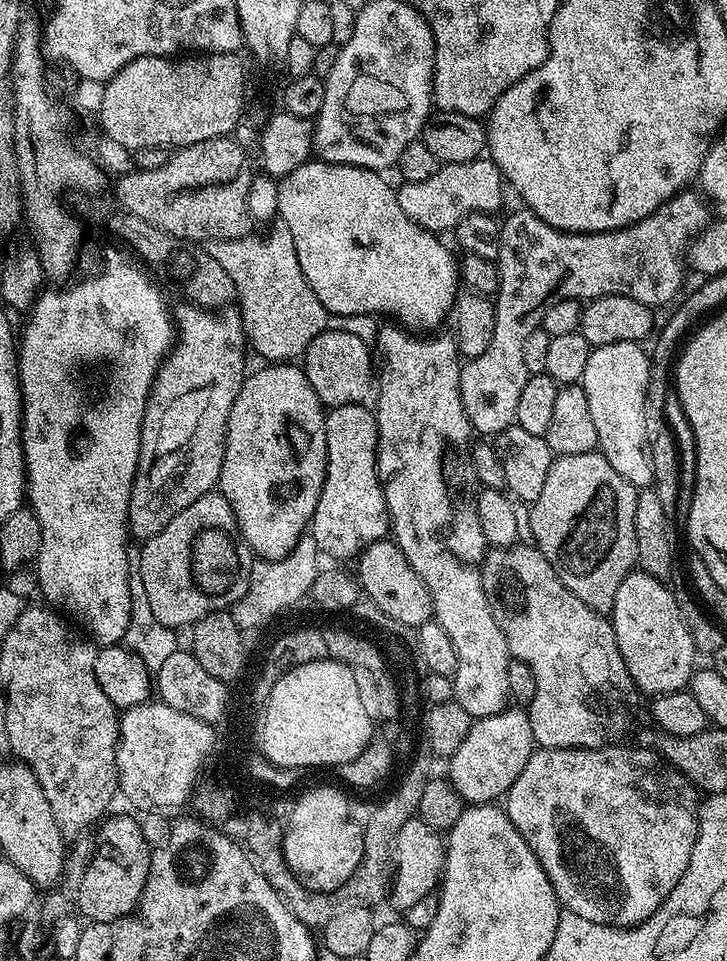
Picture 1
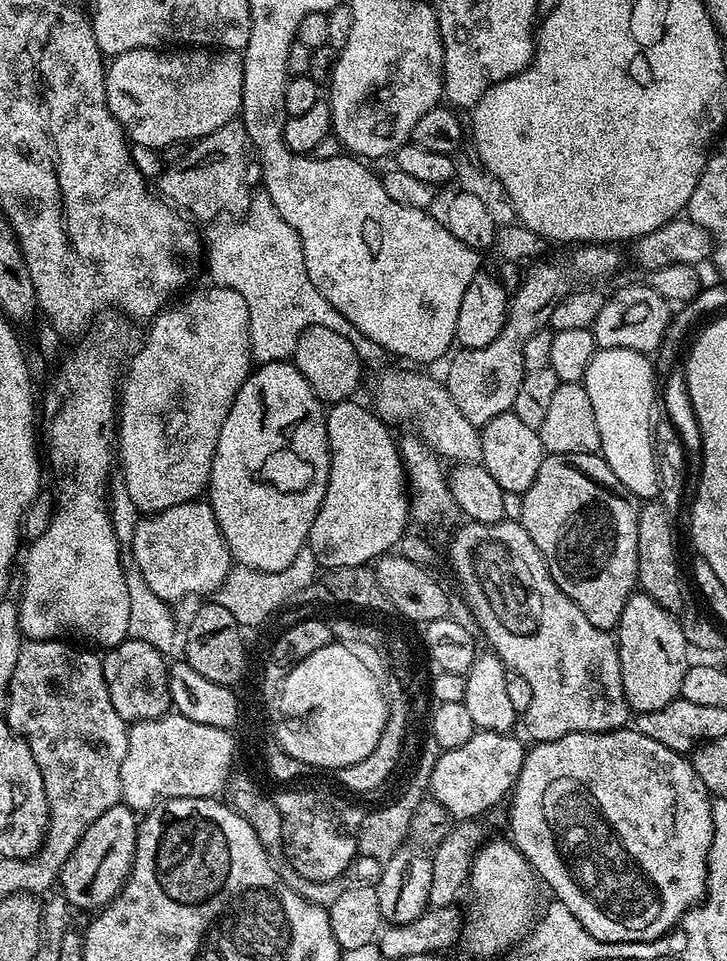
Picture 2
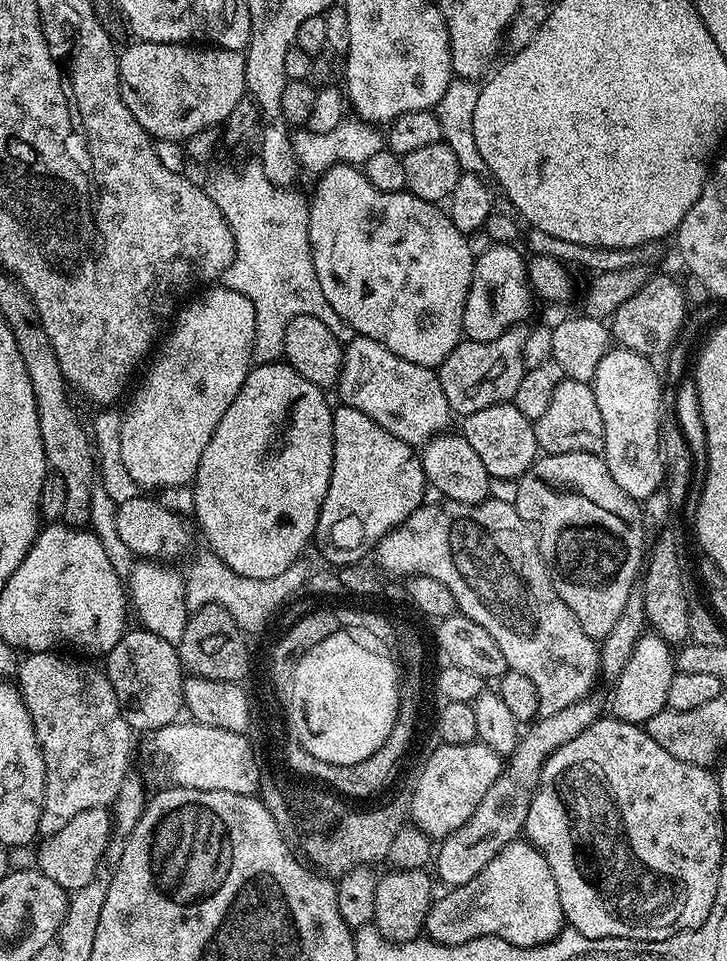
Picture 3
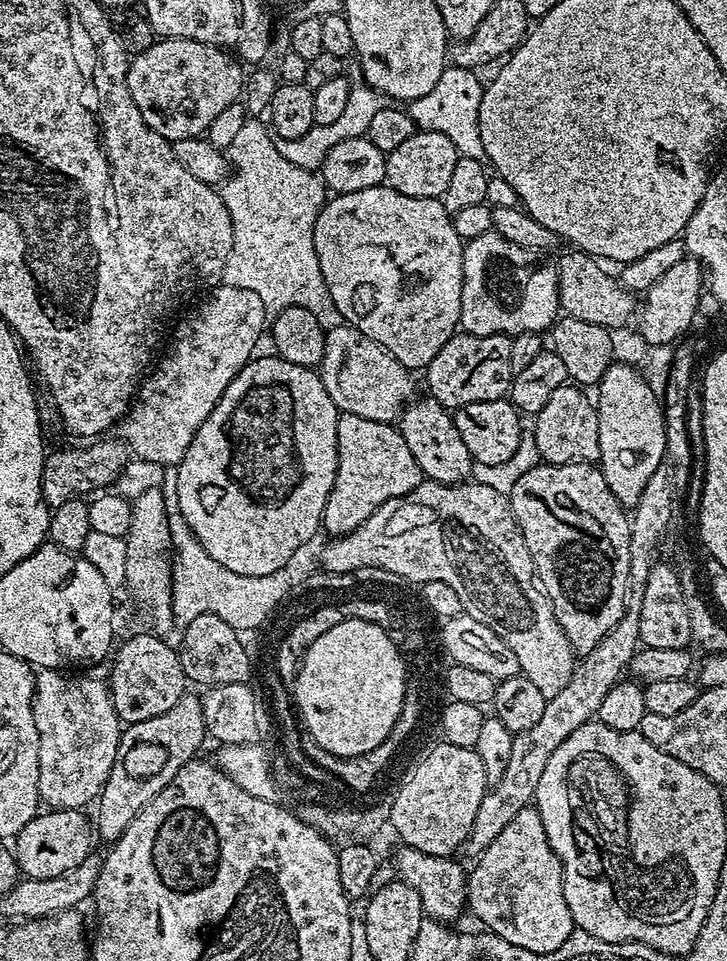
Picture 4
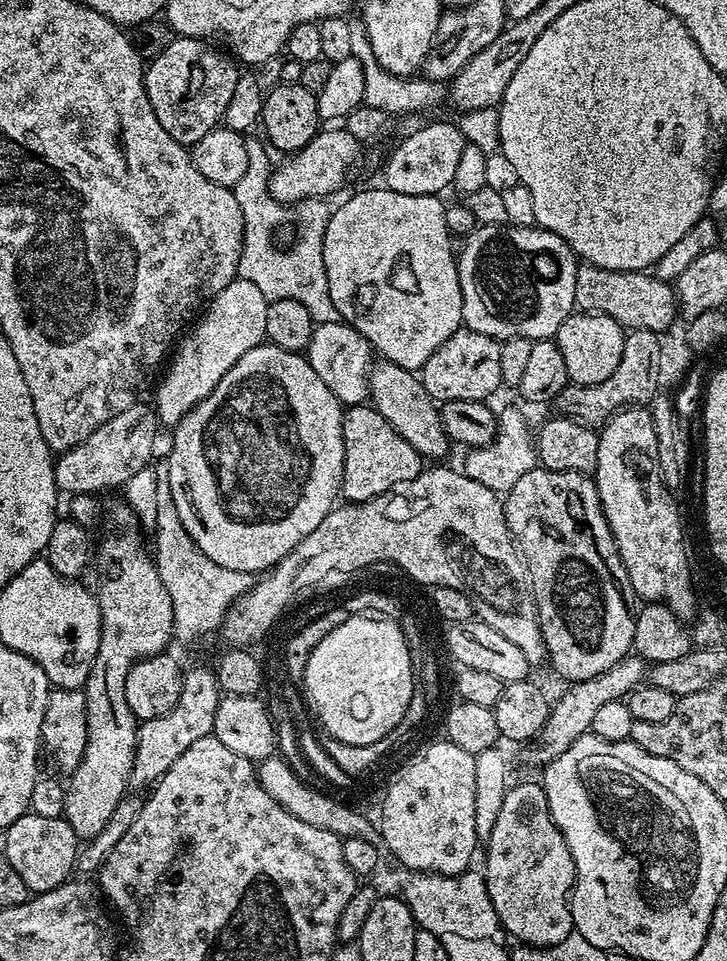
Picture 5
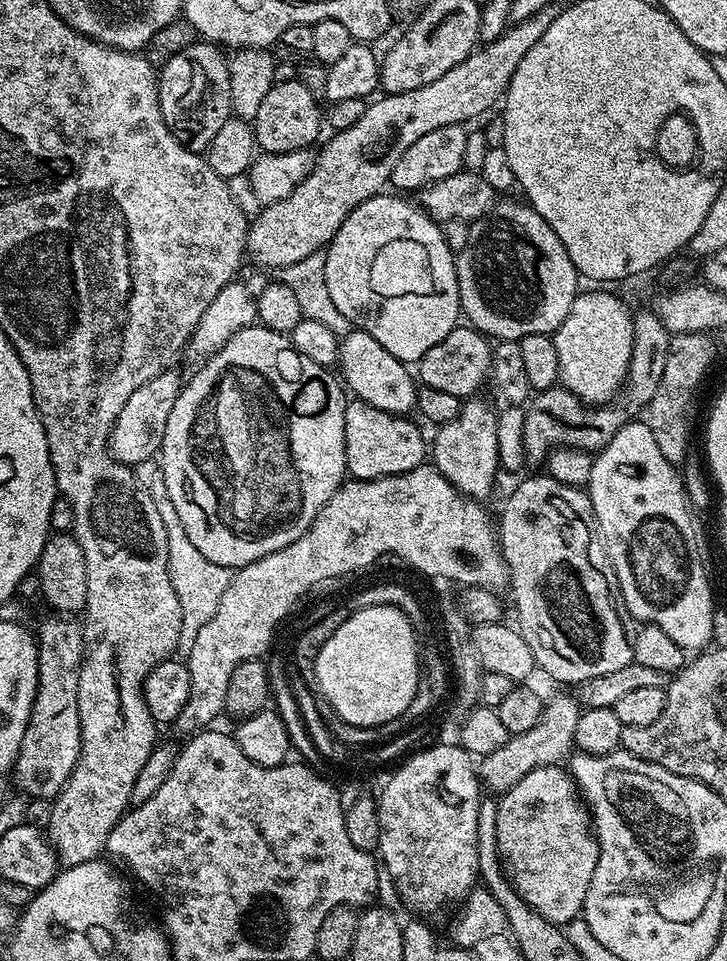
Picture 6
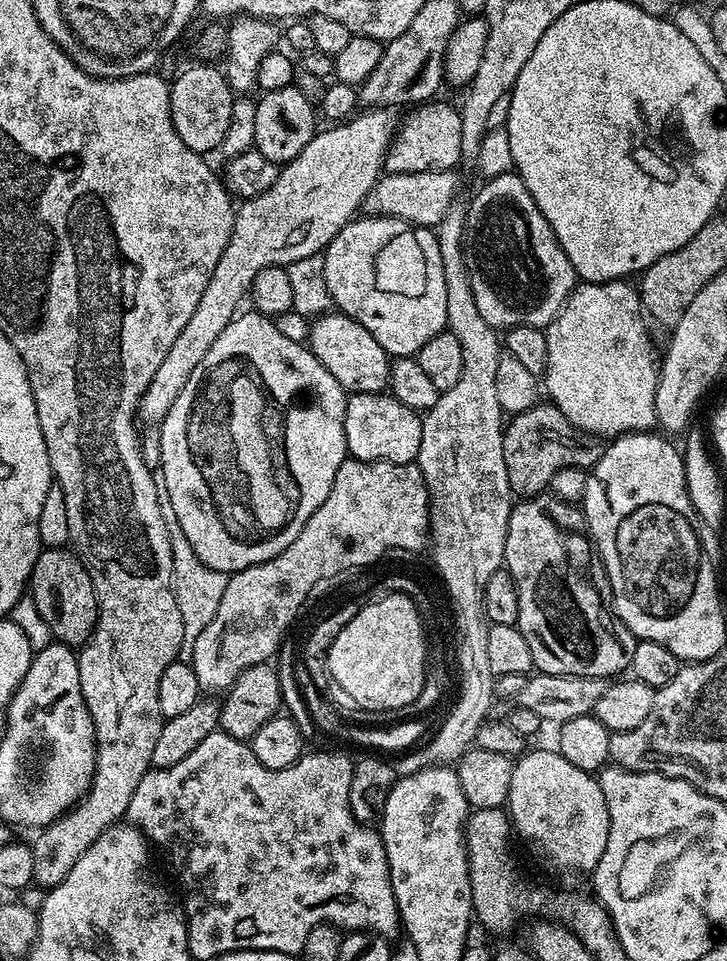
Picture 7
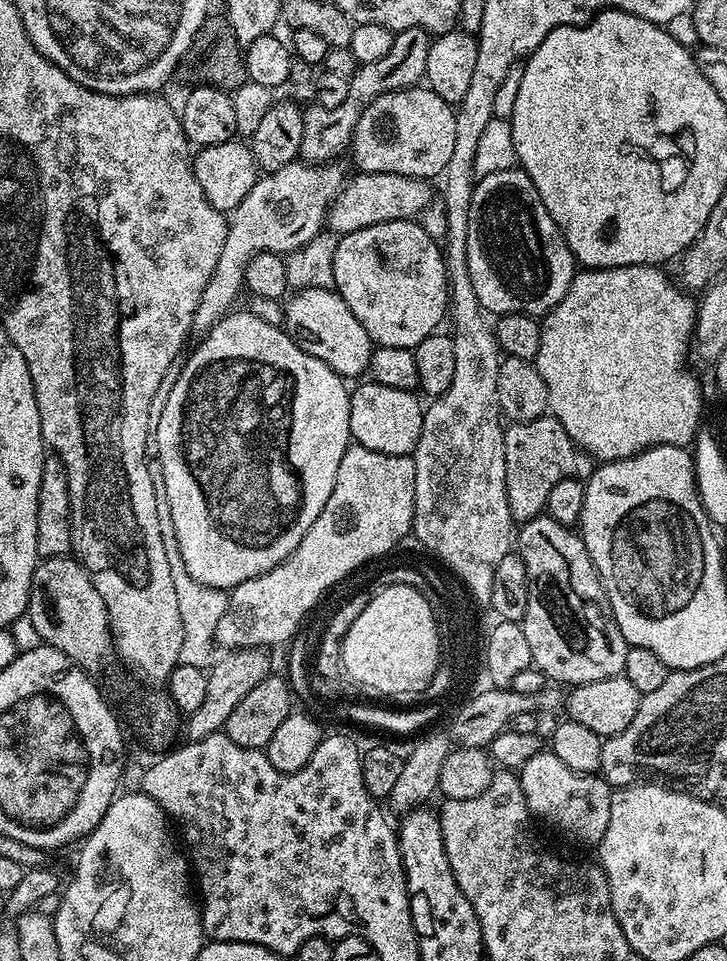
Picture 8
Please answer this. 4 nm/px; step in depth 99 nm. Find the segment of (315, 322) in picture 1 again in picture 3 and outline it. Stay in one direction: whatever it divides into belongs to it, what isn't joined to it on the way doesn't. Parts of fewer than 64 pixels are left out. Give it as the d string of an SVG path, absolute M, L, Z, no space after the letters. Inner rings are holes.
M259 162L244 164L241 168L224 168L209 184L206 191L209 198L222 210L226 222L234 236L234 258L222 277L223 287L234 290L246 298L254 306L254 342L252 343L252 358L256 364L274 364L283 357L286 326L299 316L313 316L318 322L323 322L330 334L342 342L352 339L352 328L326 302L326 294L322 294L322 286L318 283L318 274L314 274L314 258L308 233L308 200L298 193L291 192L288 186L270 182Z

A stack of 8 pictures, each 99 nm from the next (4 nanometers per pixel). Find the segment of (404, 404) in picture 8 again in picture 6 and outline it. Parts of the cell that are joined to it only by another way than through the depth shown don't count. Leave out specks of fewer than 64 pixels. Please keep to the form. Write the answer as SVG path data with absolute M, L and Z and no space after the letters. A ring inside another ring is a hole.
M349 399L346 403L346 469L353 480L377 480L383 476L397 476L419 468L426 460L426 440L420 428L407 415L395 416L393 412L378 410L378 406L370 406L365 400Z

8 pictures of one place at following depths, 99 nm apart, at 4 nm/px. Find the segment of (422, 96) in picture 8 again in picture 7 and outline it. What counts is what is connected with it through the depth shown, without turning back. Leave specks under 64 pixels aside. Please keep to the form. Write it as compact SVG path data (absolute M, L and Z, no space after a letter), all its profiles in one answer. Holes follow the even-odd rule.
M428 102L417 107L416 112L408 121L399 125L398 131L392 141L392 147L388 149L388 157L384 159L384 166L388 172L446 172L457 167L456 163L462 160L462 118L455 107L450 108L446 104Z

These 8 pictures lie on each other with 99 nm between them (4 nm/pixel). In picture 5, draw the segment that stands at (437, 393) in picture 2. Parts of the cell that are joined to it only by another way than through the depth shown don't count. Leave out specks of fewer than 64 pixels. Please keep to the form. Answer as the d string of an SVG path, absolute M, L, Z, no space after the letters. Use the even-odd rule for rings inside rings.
M343 322L316 324L312 329L306 355L310 366L314 366L314 374L326 382L330 394L334 394L341 405L362 404L369 399L368 374L374 363L374 349L368 339L358 334L358 330Z

